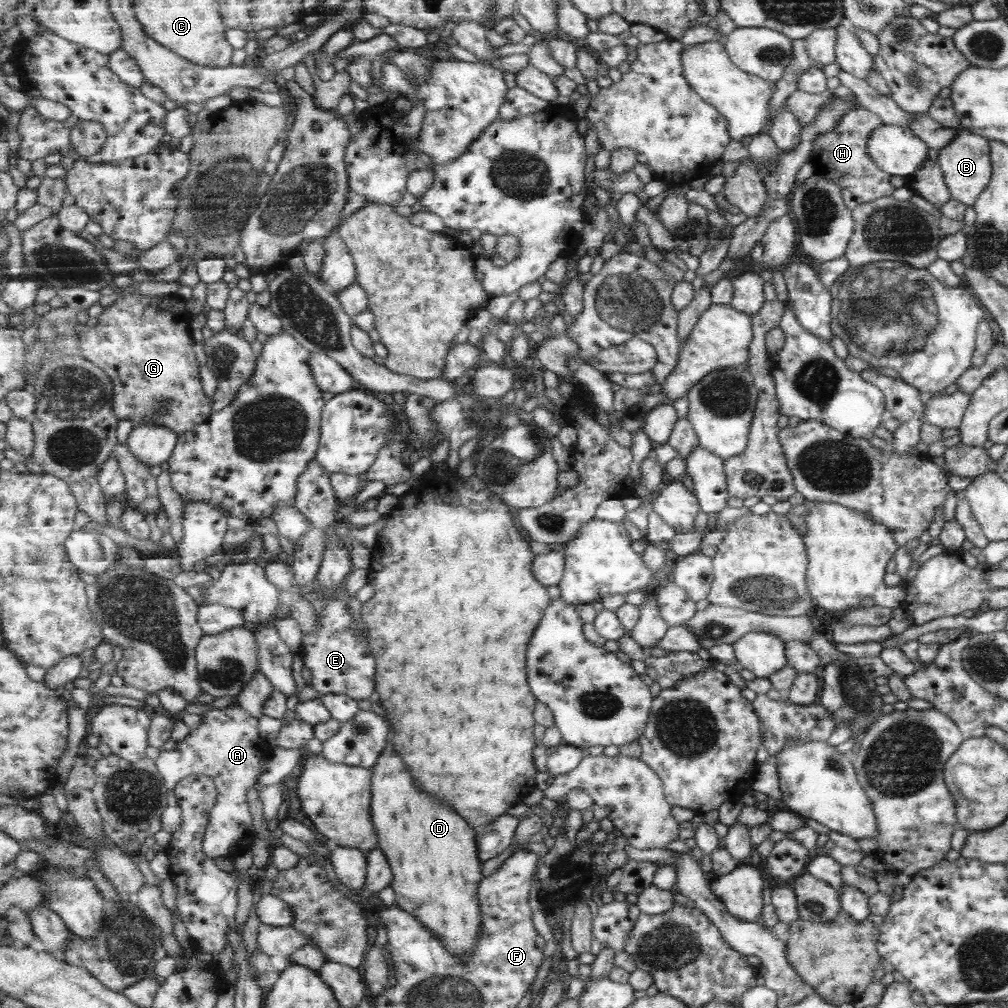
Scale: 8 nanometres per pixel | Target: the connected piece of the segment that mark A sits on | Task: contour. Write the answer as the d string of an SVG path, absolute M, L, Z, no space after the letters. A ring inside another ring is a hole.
M236 700L226 708L204 712L202 718L198 728L176 750L167 752L164 749L161 758L156 761L171 791L170 807L163 817L163 830L174 834L184 826L184 812L175 791L178 784L193 775L210 776L219 789L219 798L204 839L204 850L212 857L232 858L235 854L243 855L257 837L248 794L261 780L264 764L273 757L273 745L262 736L261 720Z

